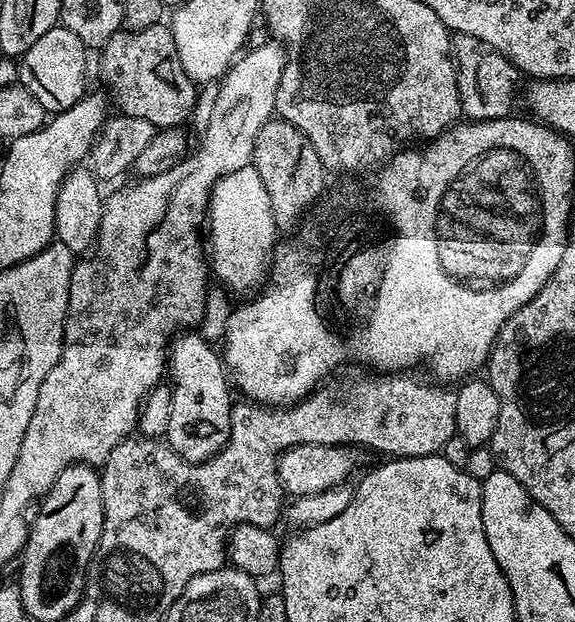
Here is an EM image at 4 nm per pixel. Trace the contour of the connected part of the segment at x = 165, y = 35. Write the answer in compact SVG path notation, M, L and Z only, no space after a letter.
M166 24L145 27L145 31L114 33L103 45L98 57L99 73L107 84L106 92L122 116L146 119L155 125L156 130L186 126L187 116L195 109L197 85L189 75L185 75L185 67L181 67L181 59L177 55L177 43L173 43L173 35Z

